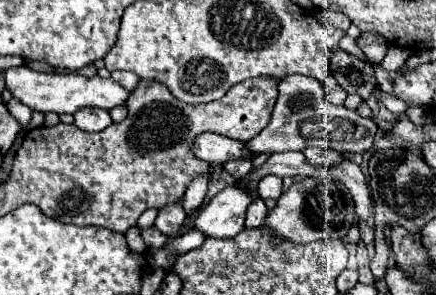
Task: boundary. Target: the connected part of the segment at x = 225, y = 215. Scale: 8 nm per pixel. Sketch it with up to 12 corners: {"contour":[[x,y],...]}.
{"contour":[[243,184],[223,188],[195,226],[213,238],[245,228],[255,200]]}

